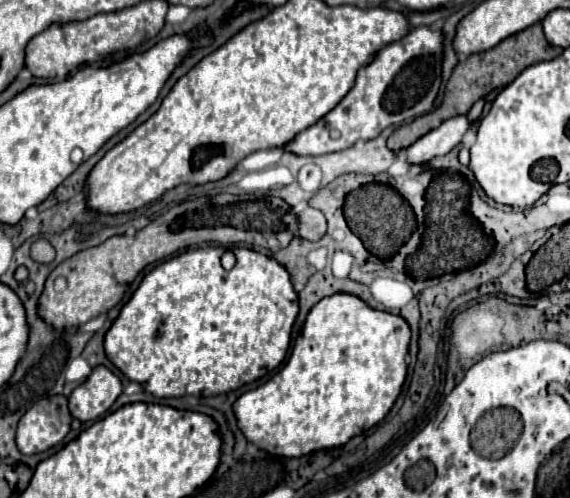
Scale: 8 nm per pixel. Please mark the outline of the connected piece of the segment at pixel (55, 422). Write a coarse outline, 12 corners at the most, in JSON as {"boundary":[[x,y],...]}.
{"boundary":[[66,396],[42,398],[20,418],[16,446],[44,452],[68,434]]}

